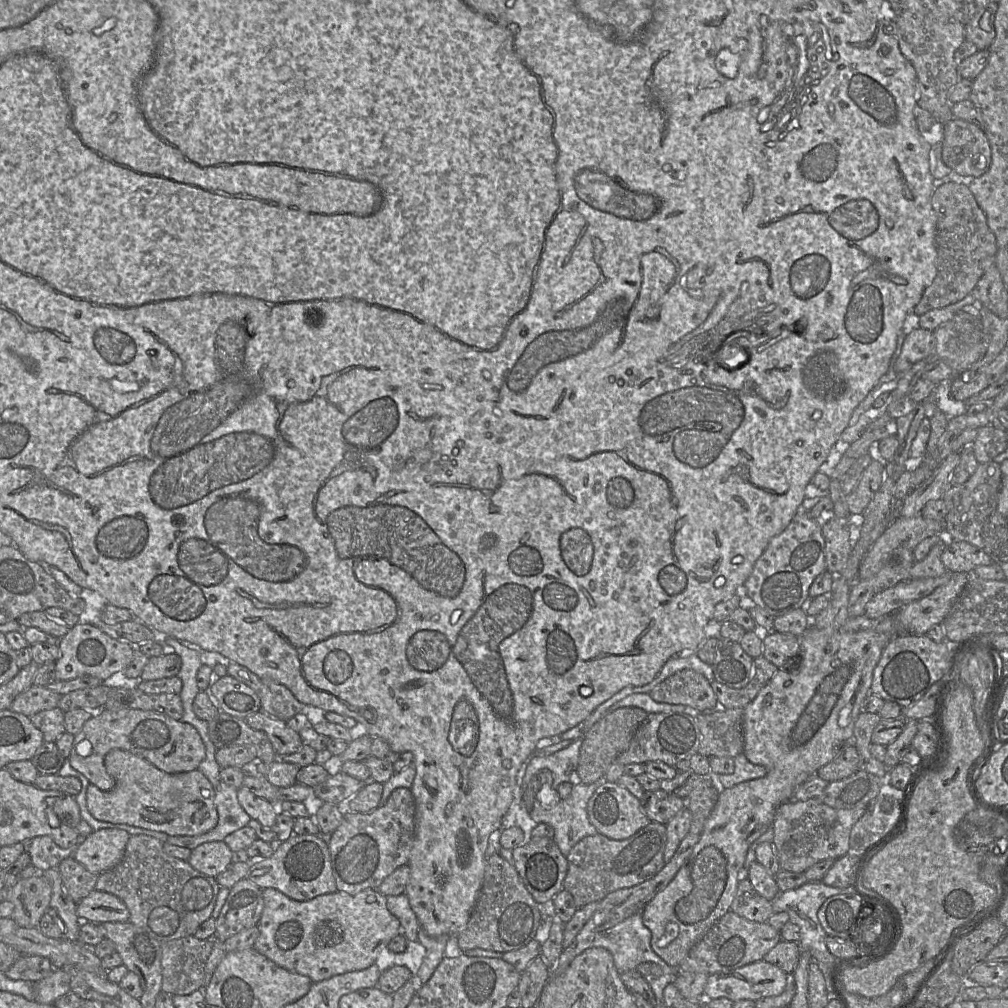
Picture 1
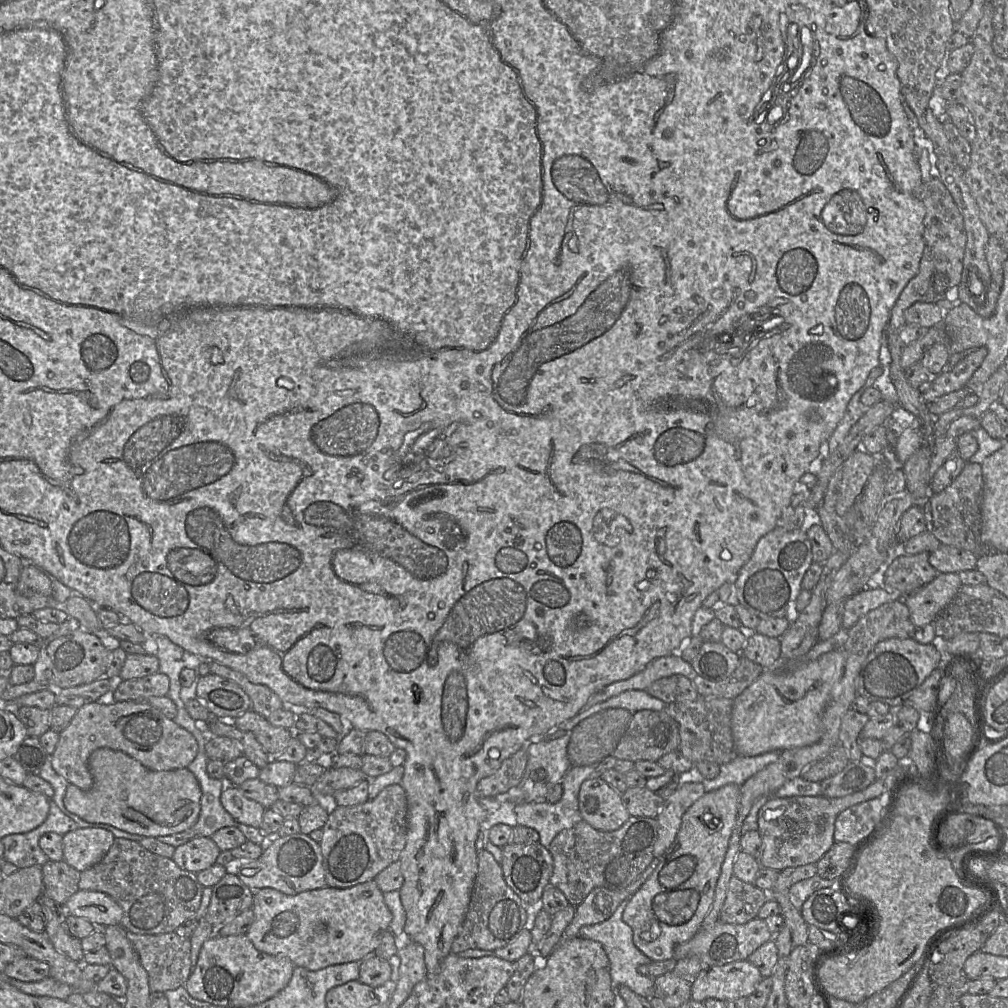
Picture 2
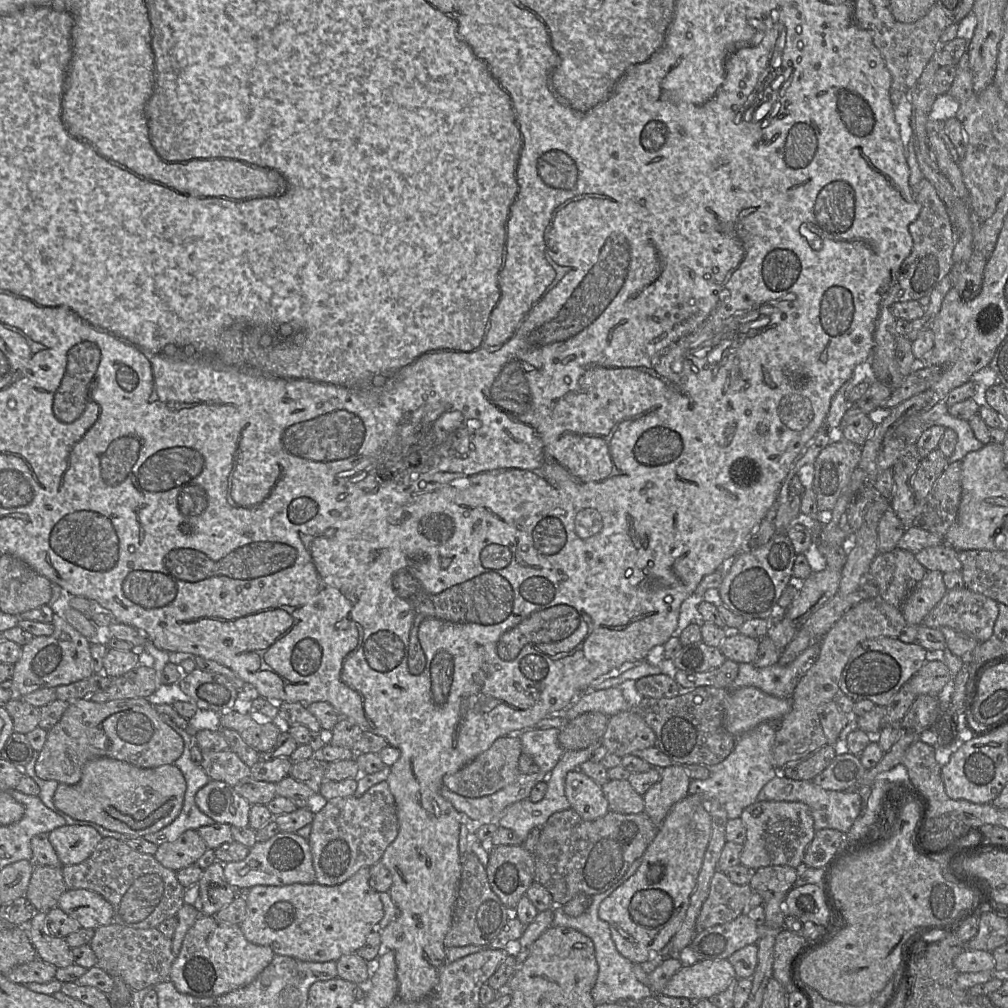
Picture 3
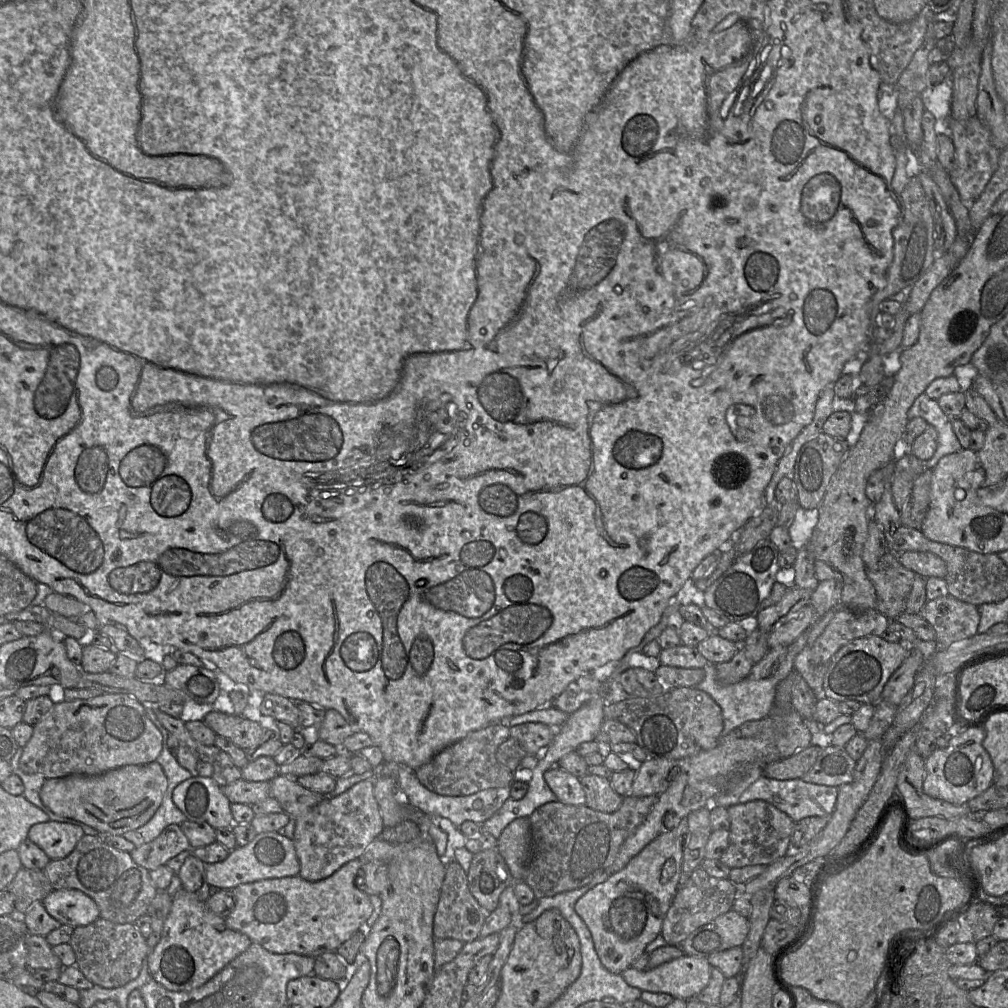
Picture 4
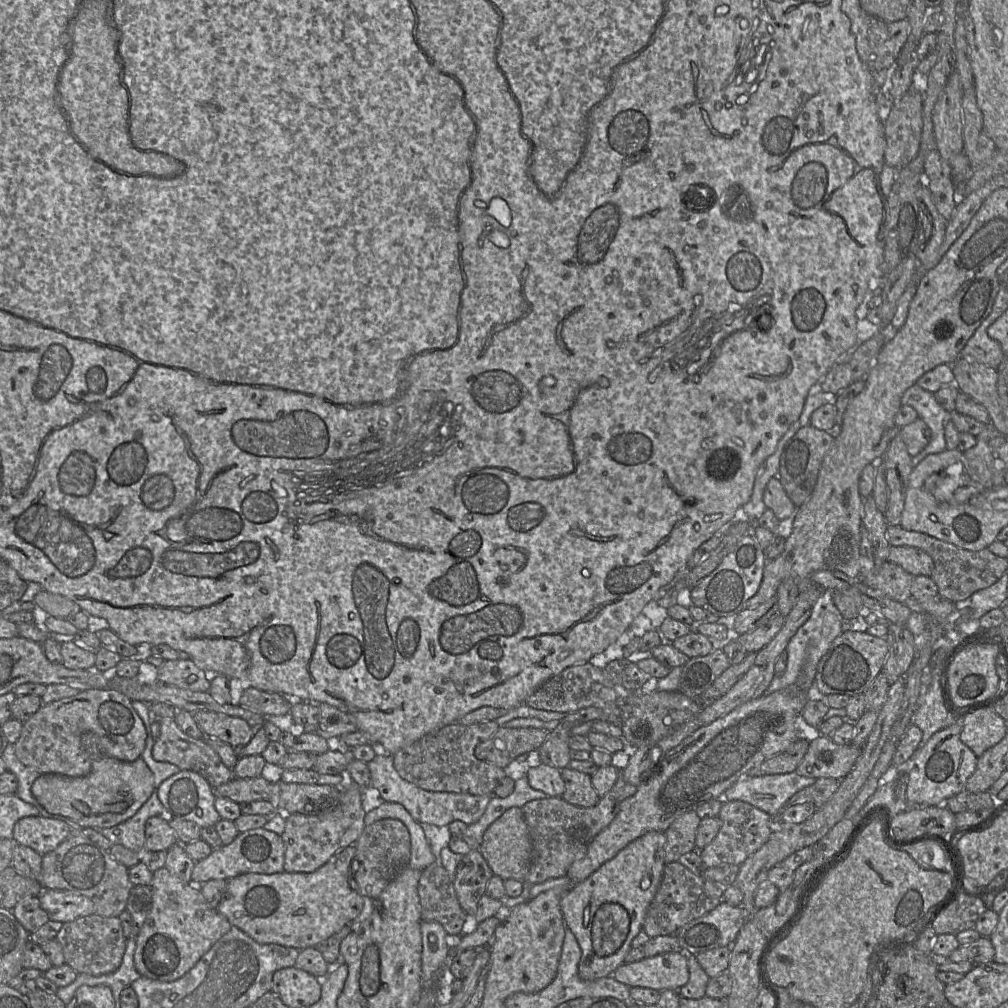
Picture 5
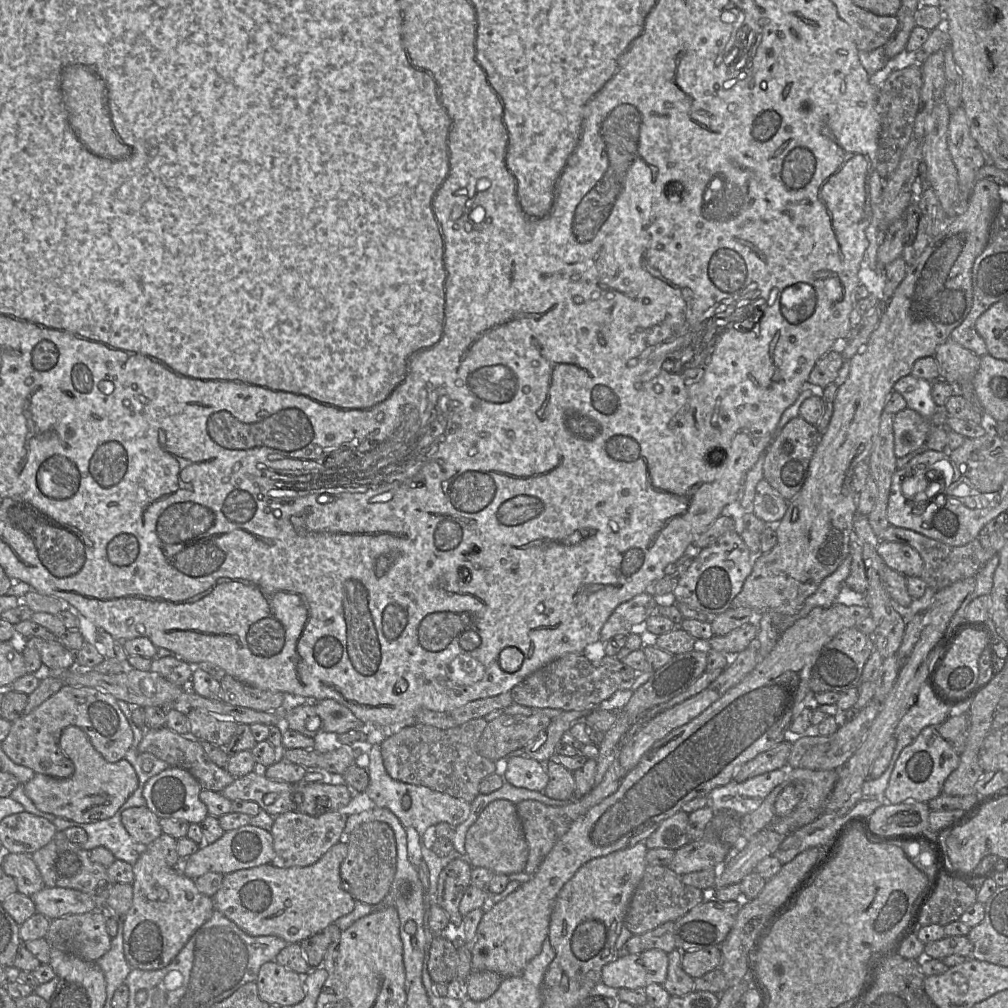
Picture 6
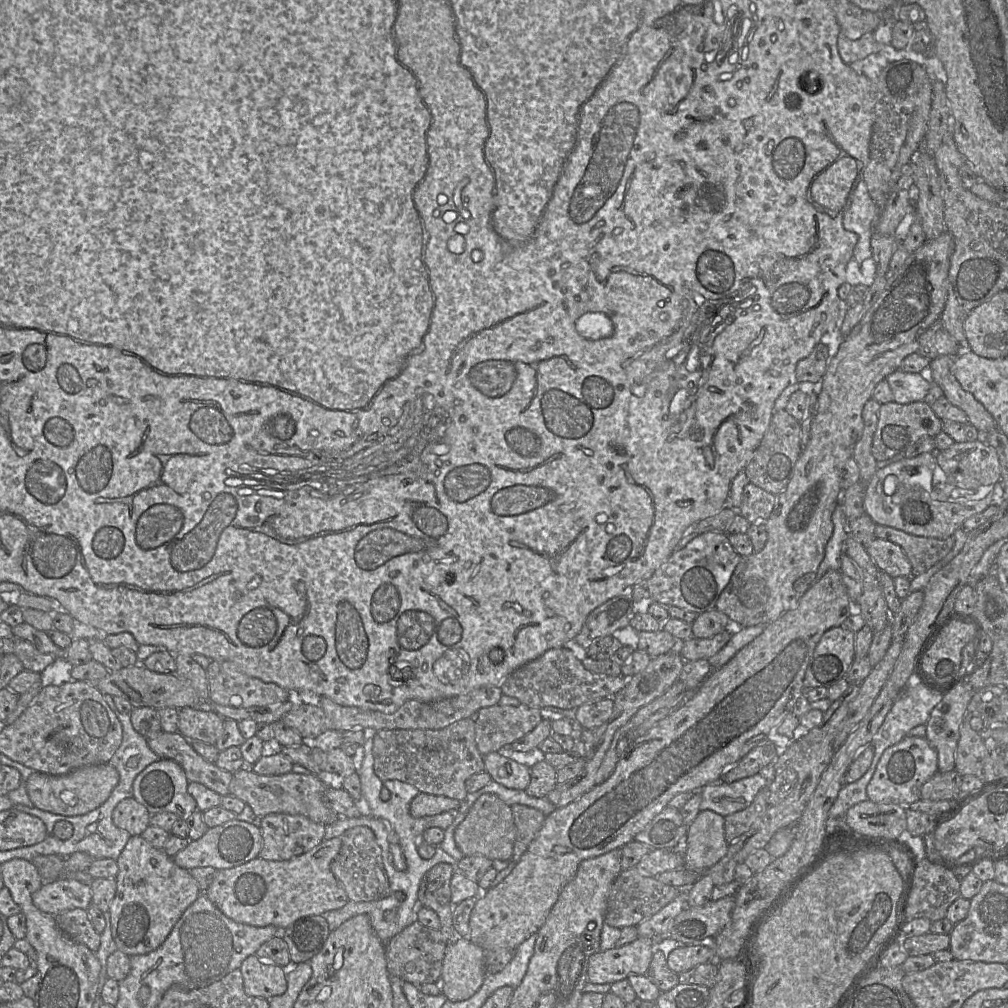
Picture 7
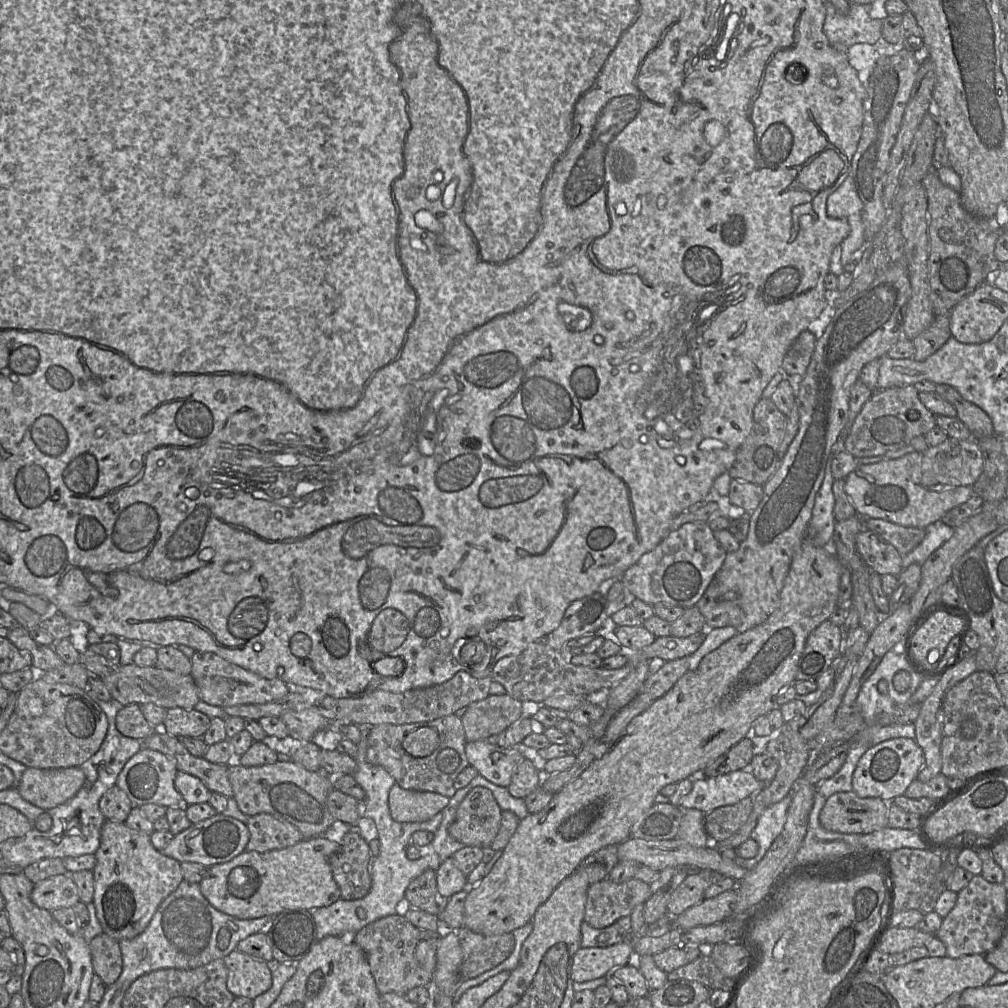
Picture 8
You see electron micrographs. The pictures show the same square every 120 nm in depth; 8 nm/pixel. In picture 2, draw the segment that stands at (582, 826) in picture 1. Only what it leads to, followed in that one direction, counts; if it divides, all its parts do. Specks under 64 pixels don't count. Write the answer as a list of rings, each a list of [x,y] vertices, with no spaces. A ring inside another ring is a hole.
[[[571,766],[561,782],[563,794],[558,802],[531,802],[516,805],[515,814],[518,825],[536,830],[540,836],[539,843],[548,848],[559,832],[573,827],[583,820],[578,806],[578,795],[581,784],[589,778],[599,778],[598,776],[600,776],[600,773],[598,773],[596,766]]]

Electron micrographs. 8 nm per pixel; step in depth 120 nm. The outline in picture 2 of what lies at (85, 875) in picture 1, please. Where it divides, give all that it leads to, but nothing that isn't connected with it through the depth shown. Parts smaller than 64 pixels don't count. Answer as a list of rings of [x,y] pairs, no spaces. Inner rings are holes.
[[[64,860],[48,861],[41,867],[43,875],[43,896],[63,905],[74,893],[79,891],[80,871]]]

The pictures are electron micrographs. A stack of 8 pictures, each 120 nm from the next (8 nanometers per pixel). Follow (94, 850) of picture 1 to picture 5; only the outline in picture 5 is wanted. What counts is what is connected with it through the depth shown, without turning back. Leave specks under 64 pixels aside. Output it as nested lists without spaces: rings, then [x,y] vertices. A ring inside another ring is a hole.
[[[30,816],[15,823],[12,839],[43,856],[56,849],[67,838],[71,829],[68,824],[59,820]]]

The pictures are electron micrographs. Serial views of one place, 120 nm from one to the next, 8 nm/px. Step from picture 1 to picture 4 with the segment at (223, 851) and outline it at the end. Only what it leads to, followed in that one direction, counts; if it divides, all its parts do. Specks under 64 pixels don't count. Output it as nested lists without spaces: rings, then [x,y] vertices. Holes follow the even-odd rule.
[[[171,824],[153,841],[136,847],[130,854],[135,863],[153,870],[165,865],[181,852],[191,851],[191,849],[180,825]]]

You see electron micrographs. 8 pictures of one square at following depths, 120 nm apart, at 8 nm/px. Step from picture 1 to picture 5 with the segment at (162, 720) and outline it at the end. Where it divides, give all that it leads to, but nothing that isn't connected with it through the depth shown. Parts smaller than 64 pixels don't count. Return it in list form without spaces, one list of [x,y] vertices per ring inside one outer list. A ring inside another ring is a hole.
[[[85,689],[77,695],[42,705],[23,723],[14,749],[19,762],[40,774],[83,777],[89,774],[93,761],[99,757],[112,757],[124,762],[139,759],[146,739],[144,722],[127,696],[114,690]],[[84,733],[94,735],[94,753],[89,753],[82,746]]]

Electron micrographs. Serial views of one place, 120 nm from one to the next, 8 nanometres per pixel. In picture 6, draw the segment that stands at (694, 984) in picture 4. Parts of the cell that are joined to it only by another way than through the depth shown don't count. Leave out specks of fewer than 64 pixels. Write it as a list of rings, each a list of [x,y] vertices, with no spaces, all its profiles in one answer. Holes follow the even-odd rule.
[[[642,950],[639,953],[618,956],[602,968],[601,982],[620,989],[637,989],[656,983],[663,984],[667,977],[668,953]]]

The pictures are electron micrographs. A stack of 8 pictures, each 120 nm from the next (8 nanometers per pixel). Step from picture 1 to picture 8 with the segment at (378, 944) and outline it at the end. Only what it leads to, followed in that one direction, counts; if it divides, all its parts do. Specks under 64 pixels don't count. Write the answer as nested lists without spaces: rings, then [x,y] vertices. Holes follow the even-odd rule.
[[[327,832],[284,849],[268,852],[246,850],[228,862],[210,866],[199,887],[214,908],[239,919],[329,906],[341,899],[329,866],[329,857],[338,845],[339,833]]]

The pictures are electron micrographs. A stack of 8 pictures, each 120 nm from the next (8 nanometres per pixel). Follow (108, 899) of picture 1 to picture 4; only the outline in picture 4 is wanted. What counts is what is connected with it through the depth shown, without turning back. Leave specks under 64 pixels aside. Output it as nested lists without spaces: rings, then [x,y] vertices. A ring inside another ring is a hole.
[[[77,889],[53,890],[41,902],[48,914],[62,925],[85,926],[100,917],[97,903]]]

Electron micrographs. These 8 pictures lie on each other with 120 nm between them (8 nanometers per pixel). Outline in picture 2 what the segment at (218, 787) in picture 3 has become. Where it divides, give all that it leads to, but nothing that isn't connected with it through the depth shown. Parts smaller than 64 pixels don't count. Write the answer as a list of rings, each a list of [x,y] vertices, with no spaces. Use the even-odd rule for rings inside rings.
[[[226,785],[220,801],[237,823],[260,829],[265,808],[258,802],[245,797],[237,786]]]

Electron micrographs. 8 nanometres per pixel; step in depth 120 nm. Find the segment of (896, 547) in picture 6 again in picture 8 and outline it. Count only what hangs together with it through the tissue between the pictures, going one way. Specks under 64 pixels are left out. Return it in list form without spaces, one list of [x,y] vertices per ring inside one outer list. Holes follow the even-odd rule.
[[[863,530],[857,534],[855,543],[857,552],[873,572],[896,577],[902,572],[902,555],[878,535]]]

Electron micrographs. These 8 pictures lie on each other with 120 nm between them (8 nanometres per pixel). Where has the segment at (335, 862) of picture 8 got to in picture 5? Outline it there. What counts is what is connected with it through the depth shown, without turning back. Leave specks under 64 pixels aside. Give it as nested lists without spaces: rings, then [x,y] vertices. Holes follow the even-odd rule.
[[[397,819],[378,820],[365,826],[354,846],[356,853],[351,862],[350,887],[375,901],[402,869],[408,866],[411,850],[409,830]]]

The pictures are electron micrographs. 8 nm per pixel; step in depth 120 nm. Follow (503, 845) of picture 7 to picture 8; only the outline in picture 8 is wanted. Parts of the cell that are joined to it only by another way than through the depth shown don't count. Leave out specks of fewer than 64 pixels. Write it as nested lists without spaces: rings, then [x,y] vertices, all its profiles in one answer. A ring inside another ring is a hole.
[[[483,786],[474,787],[459,805],[448,832],[464,846],[490,847],[501,817],[502,810],[493,793]]]

